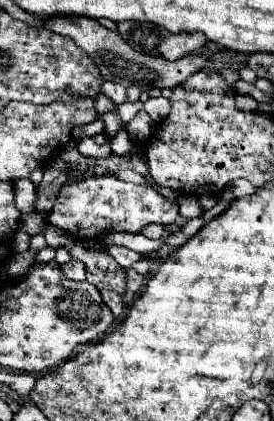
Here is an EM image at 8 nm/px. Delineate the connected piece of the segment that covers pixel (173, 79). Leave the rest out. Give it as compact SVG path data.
M62 16L62 20L44 20L42 22L46 28L50 28L56 34L62 36L70 36L100 68L104 80L110 82L118 82L122 86L140 86L142 90L150 90L150 88L174 88L180 82L184 82L186 78L190 78L194 72L198 72L200 68L204 68L204 58L194 56L194 54L186 54L176 62L170 62L166 58L154 58L154 56L146 56L142 52L134 52L122 38L118 32L106 30L104 26L98 24L98 20L90 20L88 16Z

